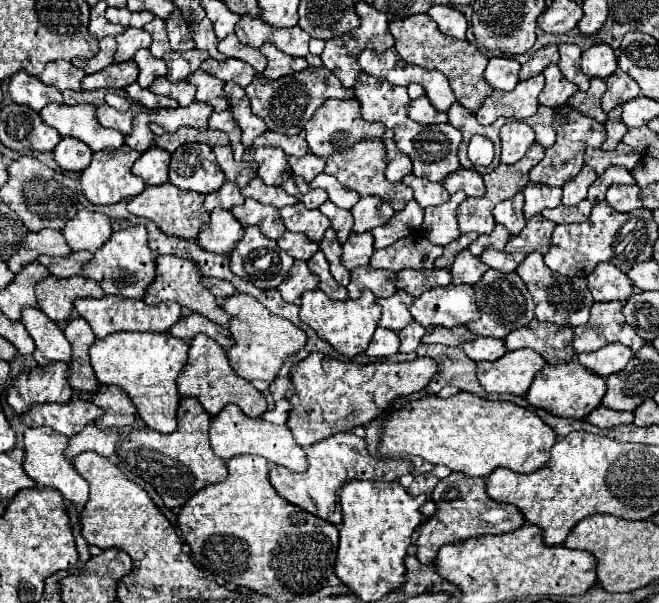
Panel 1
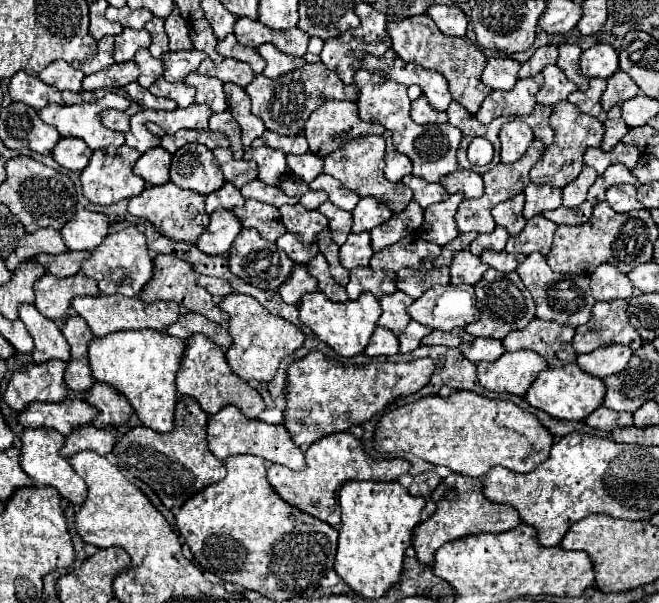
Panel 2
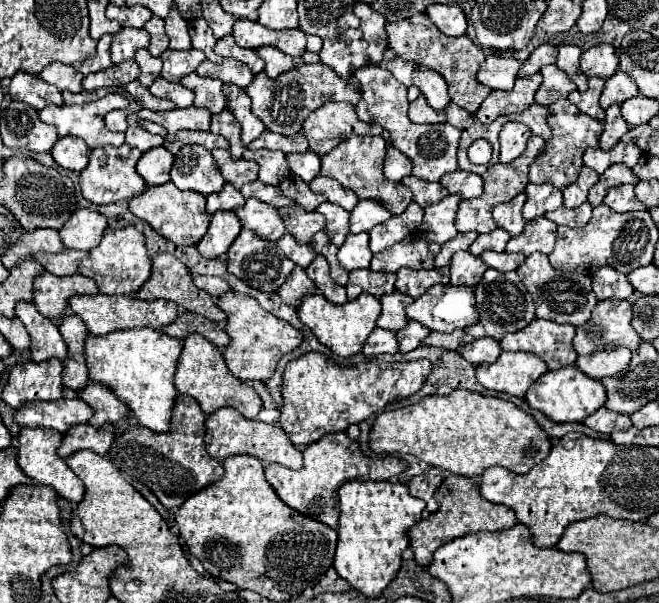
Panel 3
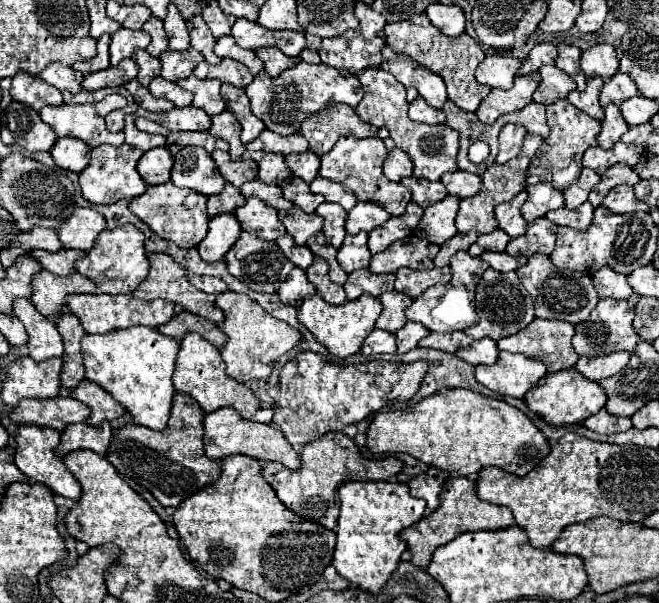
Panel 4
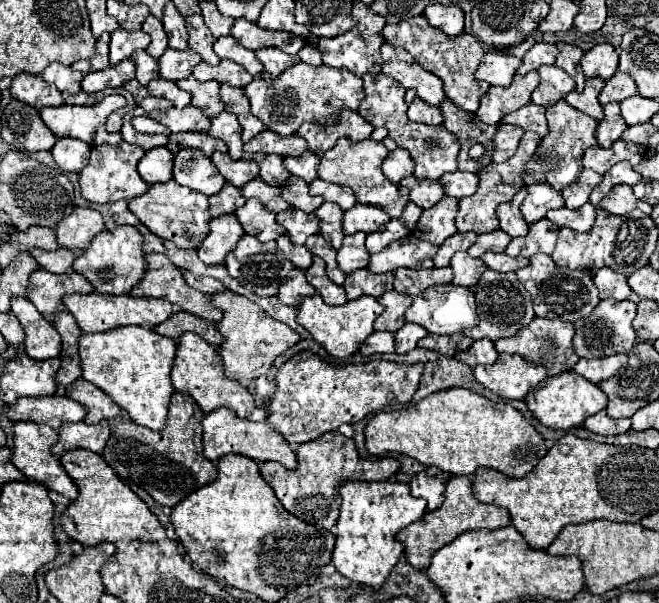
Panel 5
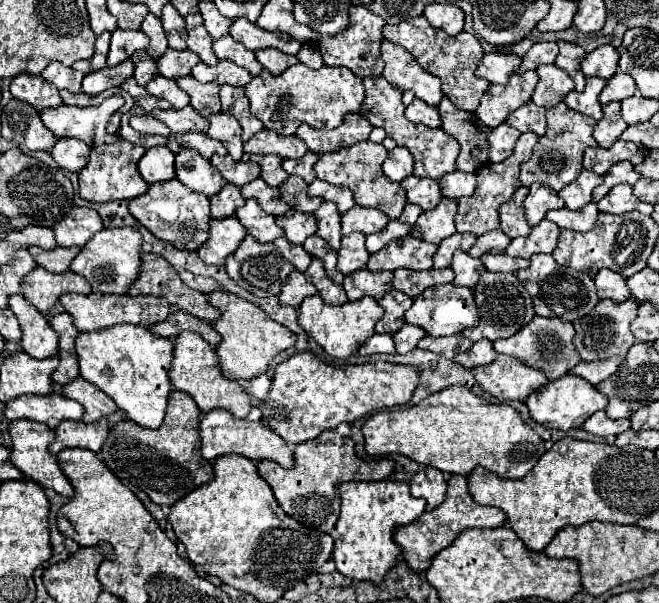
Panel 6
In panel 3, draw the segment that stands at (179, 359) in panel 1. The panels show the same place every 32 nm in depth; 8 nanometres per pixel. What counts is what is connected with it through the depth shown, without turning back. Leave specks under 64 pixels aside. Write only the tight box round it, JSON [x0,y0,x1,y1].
[84,328,180,432]

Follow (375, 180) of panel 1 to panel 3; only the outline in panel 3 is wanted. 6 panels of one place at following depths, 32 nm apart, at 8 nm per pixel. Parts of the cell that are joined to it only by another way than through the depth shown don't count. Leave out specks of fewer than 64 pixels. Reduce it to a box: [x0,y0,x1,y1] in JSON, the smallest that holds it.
[320,136,412,214]

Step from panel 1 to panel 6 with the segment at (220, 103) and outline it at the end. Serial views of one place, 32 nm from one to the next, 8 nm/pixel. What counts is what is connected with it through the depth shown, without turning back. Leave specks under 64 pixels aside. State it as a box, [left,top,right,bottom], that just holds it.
[176,76,220,116]

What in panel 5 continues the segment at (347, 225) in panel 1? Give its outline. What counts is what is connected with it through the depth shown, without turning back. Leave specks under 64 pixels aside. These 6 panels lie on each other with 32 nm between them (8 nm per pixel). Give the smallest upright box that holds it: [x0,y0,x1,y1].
[314,202,344,248]

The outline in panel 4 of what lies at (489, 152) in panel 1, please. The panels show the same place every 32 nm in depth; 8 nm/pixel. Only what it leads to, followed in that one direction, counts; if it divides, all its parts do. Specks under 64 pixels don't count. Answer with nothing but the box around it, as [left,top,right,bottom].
[470,142,488,162]

